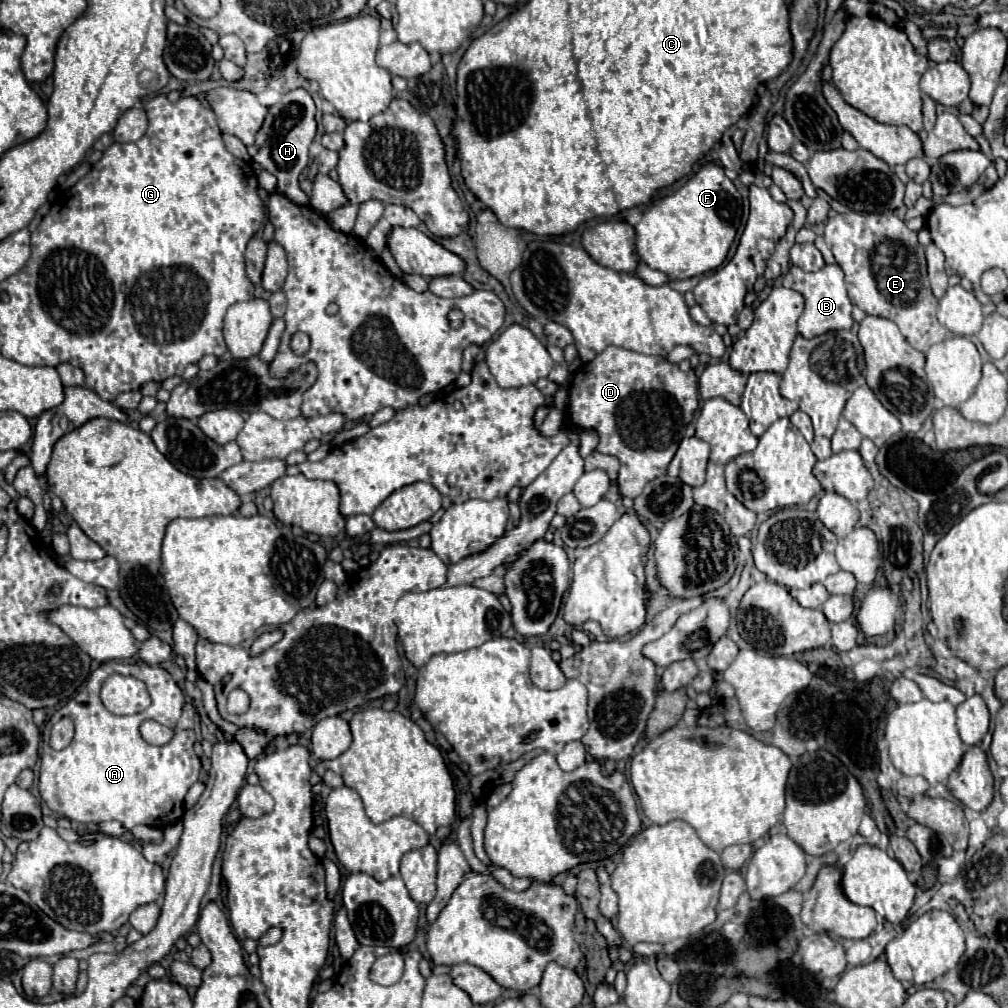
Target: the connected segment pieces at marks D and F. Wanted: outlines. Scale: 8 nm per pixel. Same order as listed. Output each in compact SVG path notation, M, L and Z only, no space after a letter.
M607 347L591 363L579 367L569 383L569 405L565 411L565 425L571 429L589 429L599 435L597 451L605 455L615 455L621 463L617 485L623 497L639 497L643 487L665 475L667 465L671 463L687 425L691 423L699 407L697 397L697 377L695 371L681 371L675 363L669 363L663 357L635 353L623 347Z
M707 163L675 193L665 197L663 189L658 192L655 205L651 205L635 225L637 253L641 261L665 273L671 281L709 273L725 261L737 225L741 223L741 213L741 195L733 181L725 177L721 165Z

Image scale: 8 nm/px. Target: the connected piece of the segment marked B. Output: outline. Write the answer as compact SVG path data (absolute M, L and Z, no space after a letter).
M791 265L787 275L783 277L783 287L793 289L805 297L805 313L799 317L799 335L805 339L823 335L835 329L851 329L851 301L845 289L845 279L839 265L825 265L815 273L805 273L797 265Z

